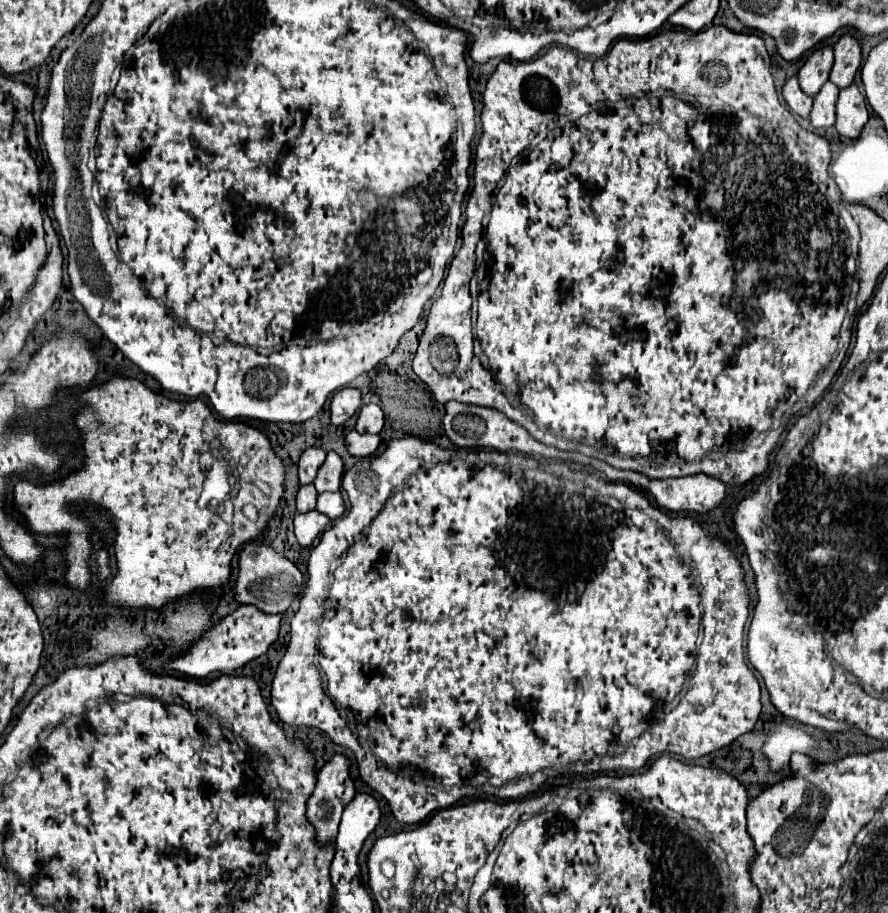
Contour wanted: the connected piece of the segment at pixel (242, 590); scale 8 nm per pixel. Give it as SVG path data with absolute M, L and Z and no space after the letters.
M249 542L239 552L239 572L237 582L233 588L233 598L239 604L251 604L265 614L281 614L285 606L289 608L291 600L301 594L303 590L303 576L293 562L285 556L275 552L271 546L261 542Z

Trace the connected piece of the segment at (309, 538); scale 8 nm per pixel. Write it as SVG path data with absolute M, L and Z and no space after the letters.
M317 510L305 512L305 514L297 514L295 516L295 538L299 542L299 546L311 546L313 540L327 528L329 518L321 516Z

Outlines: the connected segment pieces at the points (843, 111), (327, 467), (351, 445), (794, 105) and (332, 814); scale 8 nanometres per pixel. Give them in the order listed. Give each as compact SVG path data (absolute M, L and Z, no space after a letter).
M853 84L839 92L837 102L837 122L835 128L845 138L859 138L865 122L869 120L869 112L865 108L865 98L859 88Z
M329 452L327 460L323 462L323 466L317 472L317 478L313 482L313 486L317 488L317 492L337 492L341 486L341 476L343 476L343 462L339 458L337 452Z
M355 430L345 434L345 446L347 446L349 454L353 454L357 458L371 456L377 450L379 442L381 442L381 438L373 436L373 434L359 434Z
M797 76L789 78L783 86L783 98L787 102L787 106L791 108L791 112L799 114L801 118L809 118L811 112L811 98L805 96L797 84Z
M335 756L317 772L317 784L313 796L307 800L307 820L315 828L315 840L319 846L329 846L335 842L341 812L353 800L353 796L355 796L355 788L353 788L353 780L349 778L349 760L345 756Z

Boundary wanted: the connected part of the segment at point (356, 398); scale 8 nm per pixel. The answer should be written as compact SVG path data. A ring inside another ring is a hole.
M341 388L331 398L331 424L345 424L361 408L361 392L357 388Z

